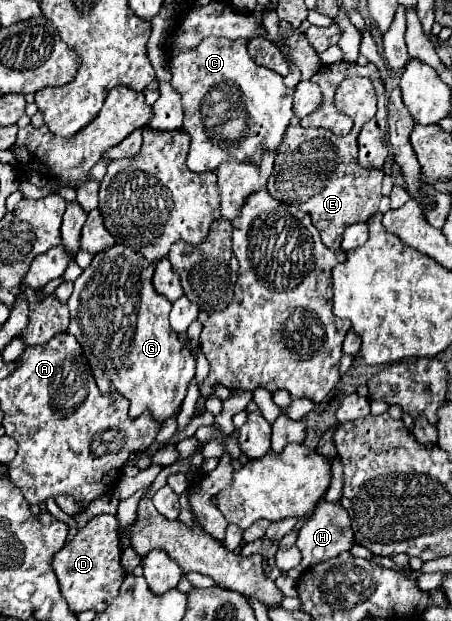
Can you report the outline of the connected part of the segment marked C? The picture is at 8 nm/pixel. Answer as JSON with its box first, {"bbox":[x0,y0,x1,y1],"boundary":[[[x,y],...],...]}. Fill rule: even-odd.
{"bbox":[169,38,293,172],"boundary":[[[205,38],[205,42],[201,42],[201,46],[197,46],[197,50],[187,50],[185,54],[179,54],[177,58],[169,60],[169,68],[171,68],[171,86],[181,94],[181,100],[183,100],[183,112],[185,112],[185,120],[183,120],[183,128],[191,134],[191,150],[189,150],[189,156],[187,156],[187,166],[189,170],[193,172],[207,172],[207,170],[217,170],[221,164],[225,162],[249,162],[249,160],[255,160],[259,162],[263,158],[263,152],[277,152],[279,146],[283,144],[283,138],[285,138],[285,130],[289,126],[289,120],[293,118],[293,90],[285,88],[283,84],[283,76],[279,76],[277,72],[269,70],[269,68],[263,68],[263,66],[257,66],[249,54],[247,54],[247,40],[225,40],[225,38]]]}

